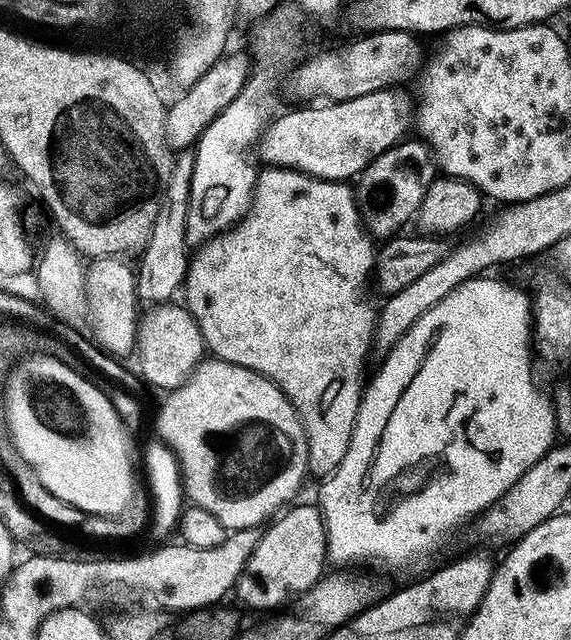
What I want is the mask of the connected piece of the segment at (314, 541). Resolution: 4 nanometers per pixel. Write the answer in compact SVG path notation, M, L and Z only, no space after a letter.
M313 502L301 503L293 508L294 527L298 530L298 551L282 551L282 527L278 521L271 522L259 534L256 549L252 549L252 557L238 579L236 596L244 606L254 611L277 612L282 609L277 607L297 600L299 595L312 589L312 585L316 585L327 574L326 526L322 520L322 509Z

